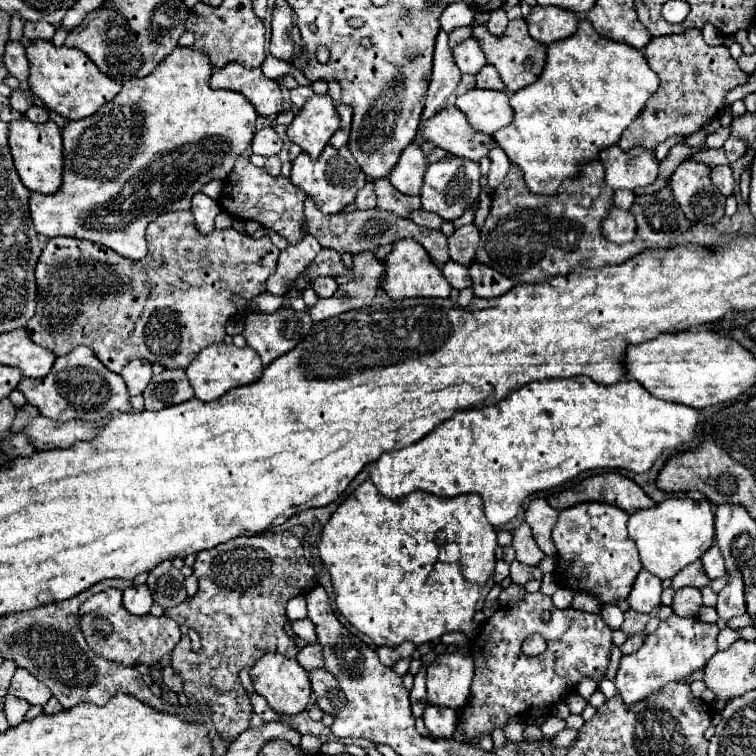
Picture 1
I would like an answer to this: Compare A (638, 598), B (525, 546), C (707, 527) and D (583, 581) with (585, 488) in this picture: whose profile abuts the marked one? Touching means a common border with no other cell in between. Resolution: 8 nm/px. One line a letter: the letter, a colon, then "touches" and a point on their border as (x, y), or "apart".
A: apart
B: apart
C: touches (643, 508)
D: touches (597, 502)

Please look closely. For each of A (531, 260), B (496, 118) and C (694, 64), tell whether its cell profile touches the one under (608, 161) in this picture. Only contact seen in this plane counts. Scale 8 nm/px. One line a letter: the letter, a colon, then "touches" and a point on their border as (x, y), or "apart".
A: touches (604, 176)
B: apart
C: touches (633, 148)

